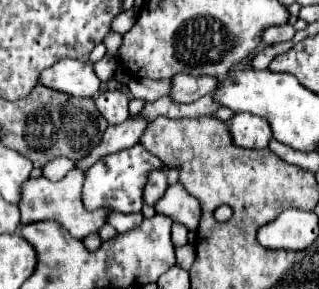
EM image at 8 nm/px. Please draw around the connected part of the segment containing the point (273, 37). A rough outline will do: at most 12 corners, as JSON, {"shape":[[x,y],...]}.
{"shape":[[291,24],[271,26],[261,34],[265,44],[287,42],[295,34]]}

